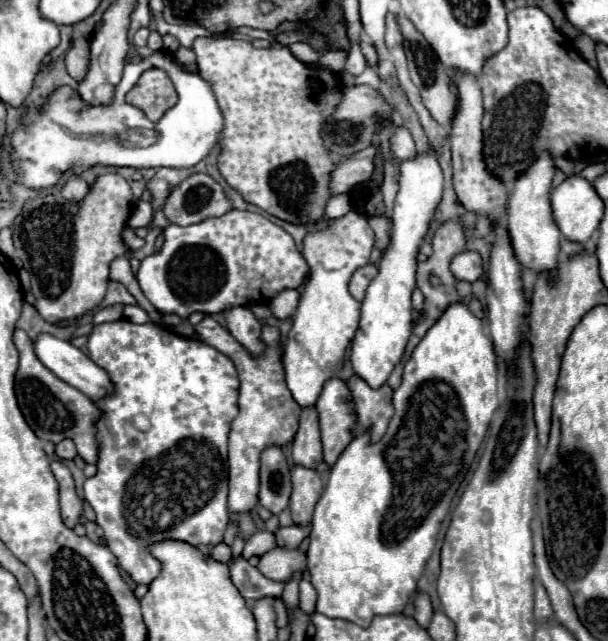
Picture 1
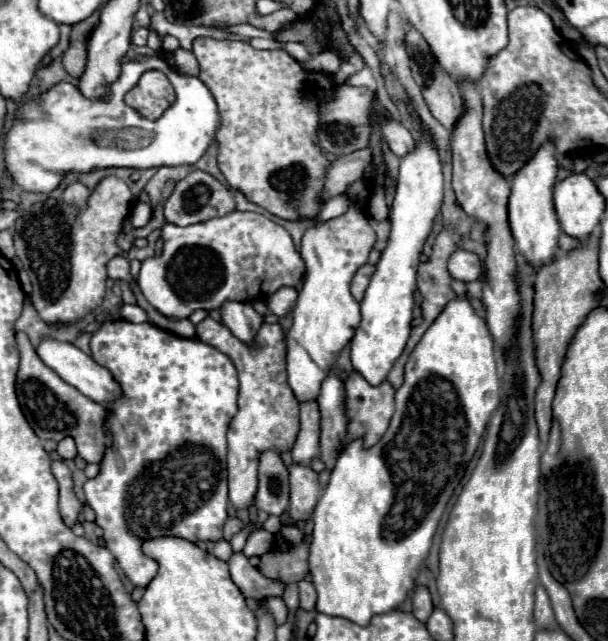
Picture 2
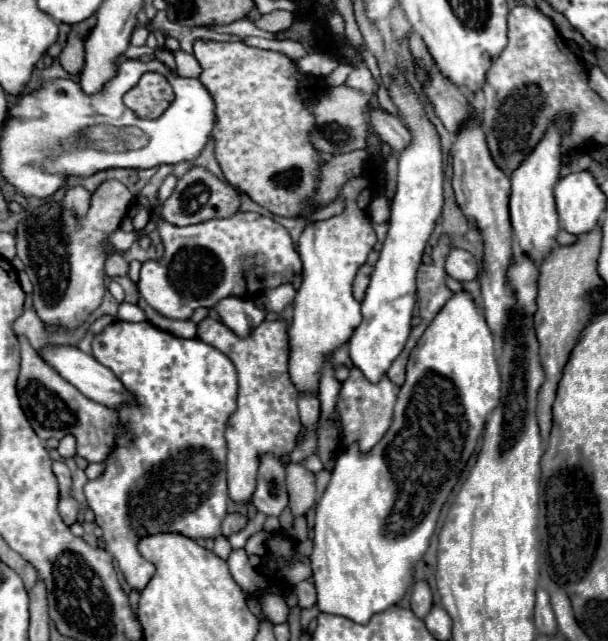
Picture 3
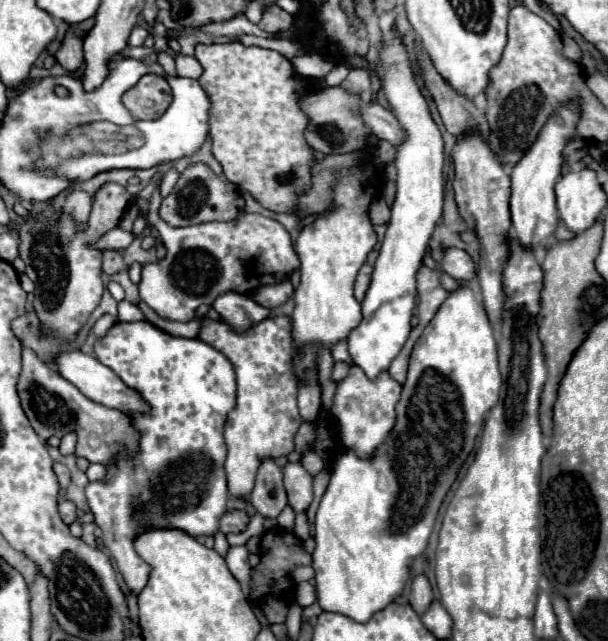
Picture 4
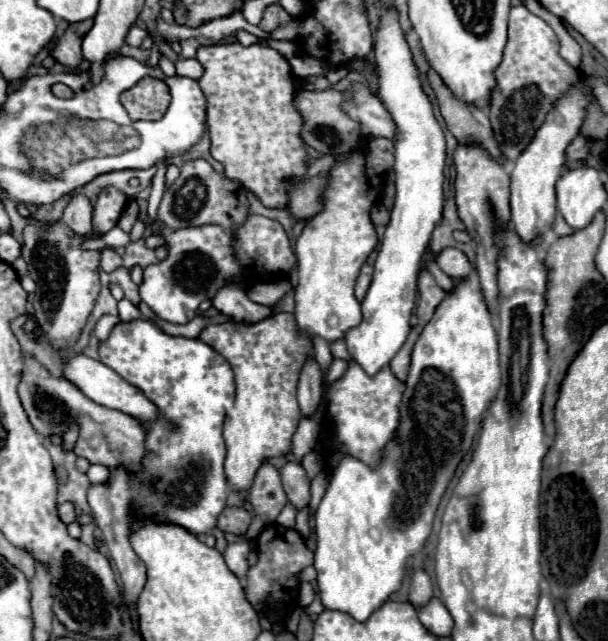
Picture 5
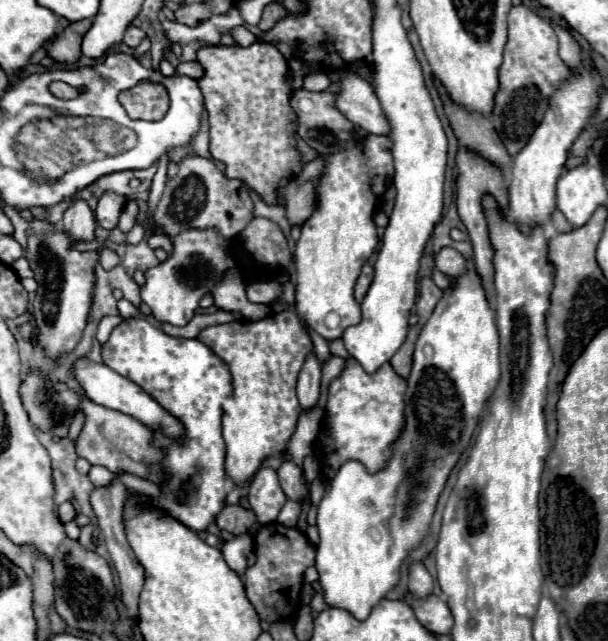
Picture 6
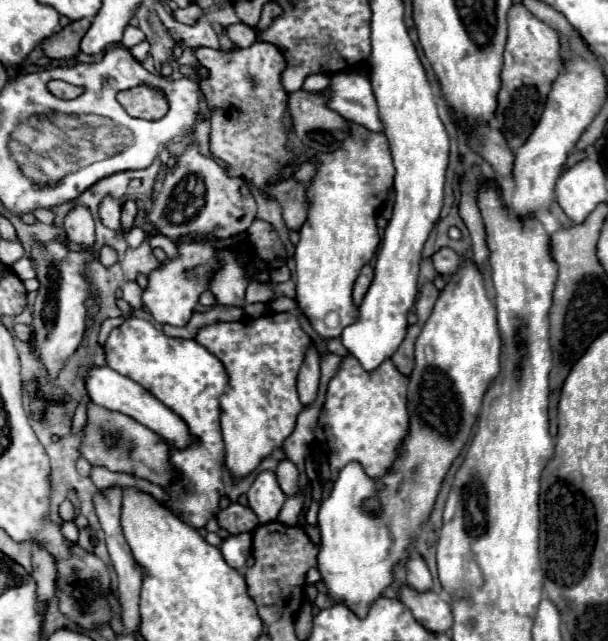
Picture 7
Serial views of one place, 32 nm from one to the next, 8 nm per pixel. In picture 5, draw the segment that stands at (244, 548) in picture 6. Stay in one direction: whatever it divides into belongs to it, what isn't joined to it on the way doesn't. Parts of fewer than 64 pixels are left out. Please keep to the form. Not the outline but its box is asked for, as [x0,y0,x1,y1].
[224,540,248,580]

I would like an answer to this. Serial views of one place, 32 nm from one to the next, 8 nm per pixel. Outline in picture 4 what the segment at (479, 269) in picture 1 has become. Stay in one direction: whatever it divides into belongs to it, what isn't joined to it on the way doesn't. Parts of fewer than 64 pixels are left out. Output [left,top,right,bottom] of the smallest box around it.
[442,248,476,282]

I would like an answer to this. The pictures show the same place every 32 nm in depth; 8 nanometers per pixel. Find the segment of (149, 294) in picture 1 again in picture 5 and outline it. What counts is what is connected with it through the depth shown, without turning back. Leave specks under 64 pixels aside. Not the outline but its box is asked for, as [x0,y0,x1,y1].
[140,162,296,324]

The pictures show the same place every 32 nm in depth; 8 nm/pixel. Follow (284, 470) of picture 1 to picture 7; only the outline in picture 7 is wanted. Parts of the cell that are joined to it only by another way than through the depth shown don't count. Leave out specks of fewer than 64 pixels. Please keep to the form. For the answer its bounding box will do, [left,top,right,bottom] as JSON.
[248,470,286,524]

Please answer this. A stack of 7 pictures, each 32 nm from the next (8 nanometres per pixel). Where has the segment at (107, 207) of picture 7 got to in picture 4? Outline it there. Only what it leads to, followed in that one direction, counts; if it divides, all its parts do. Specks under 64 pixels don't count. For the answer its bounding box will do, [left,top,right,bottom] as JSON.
[18,184,132,338]

